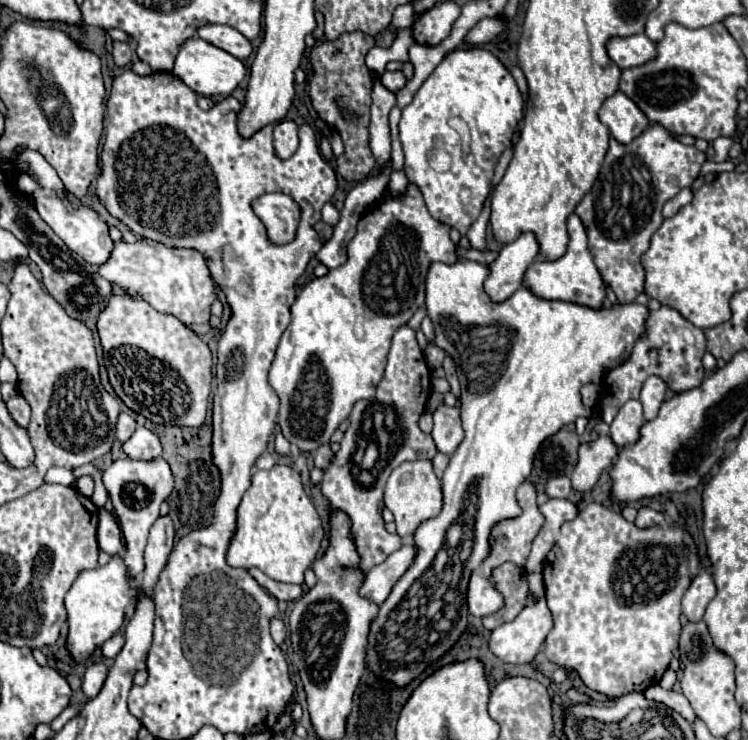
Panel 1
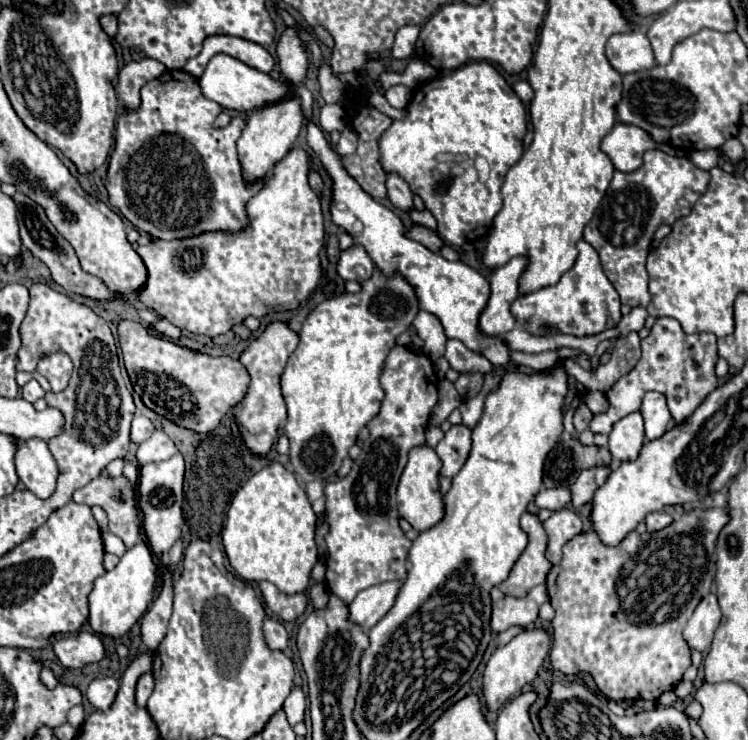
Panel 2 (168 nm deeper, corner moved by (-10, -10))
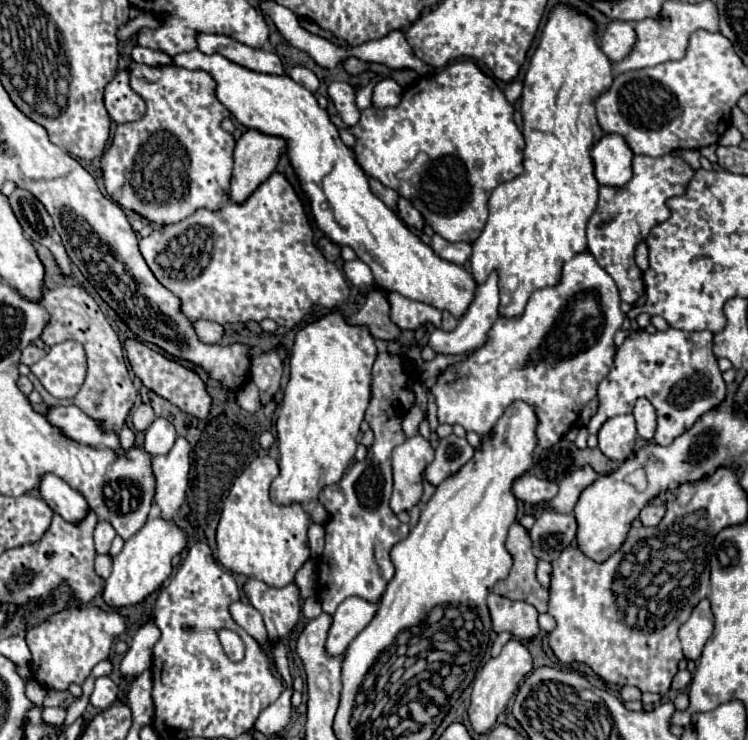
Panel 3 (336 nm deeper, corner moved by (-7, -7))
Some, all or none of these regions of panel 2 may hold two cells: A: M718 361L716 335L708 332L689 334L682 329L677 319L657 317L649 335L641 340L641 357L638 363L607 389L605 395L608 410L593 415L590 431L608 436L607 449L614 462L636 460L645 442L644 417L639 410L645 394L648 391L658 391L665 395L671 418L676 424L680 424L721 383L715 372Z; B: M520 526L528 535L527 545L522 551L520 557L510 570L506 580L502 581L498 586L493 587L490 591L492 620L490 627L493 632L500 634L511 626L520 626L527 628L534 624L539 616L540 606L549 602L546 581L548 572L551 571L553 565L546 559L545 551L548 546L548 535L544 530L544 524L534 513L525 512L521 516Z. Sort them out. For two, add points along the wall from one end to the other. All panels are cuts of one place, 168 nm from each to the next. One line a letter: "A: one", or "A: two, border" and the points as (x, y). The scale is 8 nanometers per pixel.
A: two, border (638, 410), (624, 415), (612, 427), (608, 435)
B: two, border (544, 584), (536, 584), (526, 594), (519, 597), (506, 594), (497, 588)

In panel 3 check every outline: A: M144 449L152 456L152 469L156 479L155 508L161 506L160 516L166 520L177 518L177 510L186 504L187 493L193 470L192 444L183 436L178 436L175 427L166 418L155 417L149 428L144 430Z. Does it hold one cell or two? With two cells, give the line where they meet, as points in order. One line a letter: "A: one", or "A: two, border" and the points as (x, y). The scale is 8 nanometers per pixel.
A: two, border (178, 436), (174, 444), (166, 452), (152, 457)

